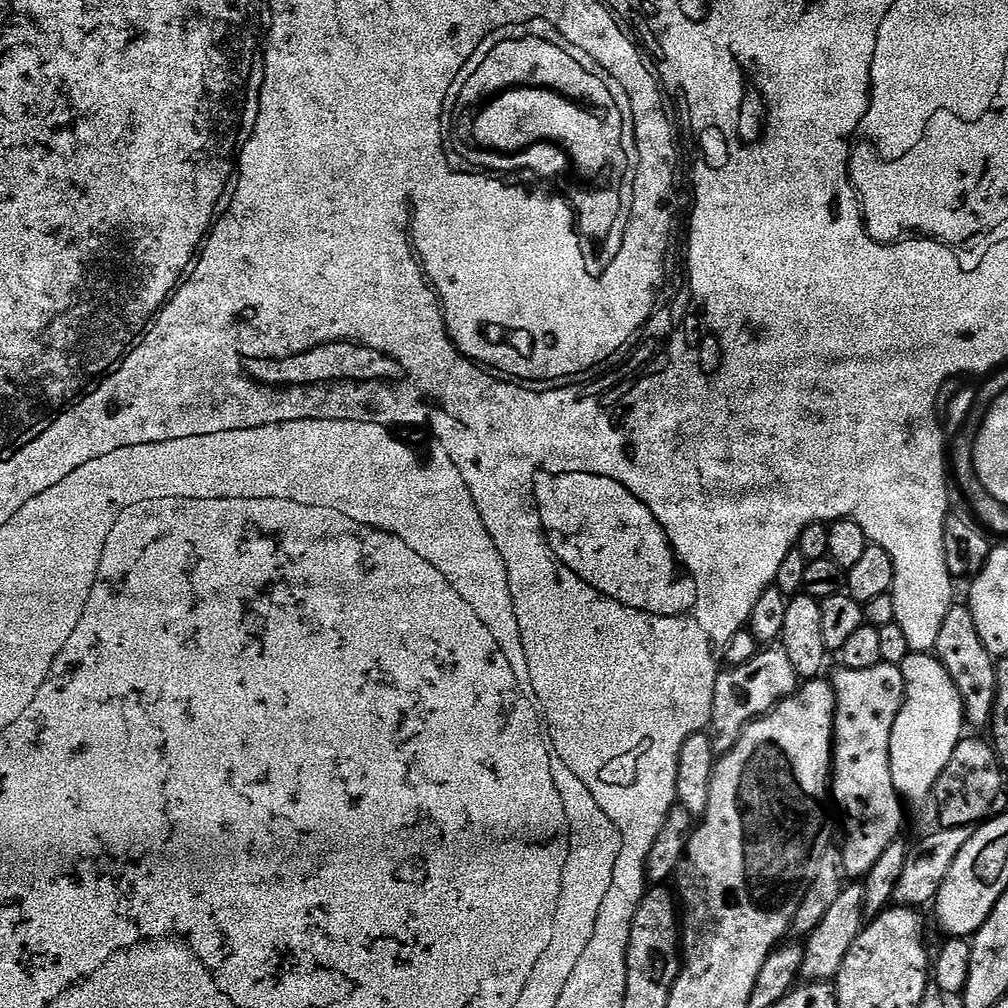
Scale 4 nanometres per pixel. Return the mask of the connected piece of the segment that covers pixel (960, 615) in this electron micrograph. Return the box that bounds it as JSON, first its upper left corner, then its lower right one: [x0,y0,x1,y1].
[934,603,997,729]

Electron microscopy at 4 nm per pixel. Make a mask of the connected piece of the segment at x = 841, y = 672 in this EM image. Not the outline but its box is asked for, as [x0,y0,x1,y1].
[830,664,906,878]

